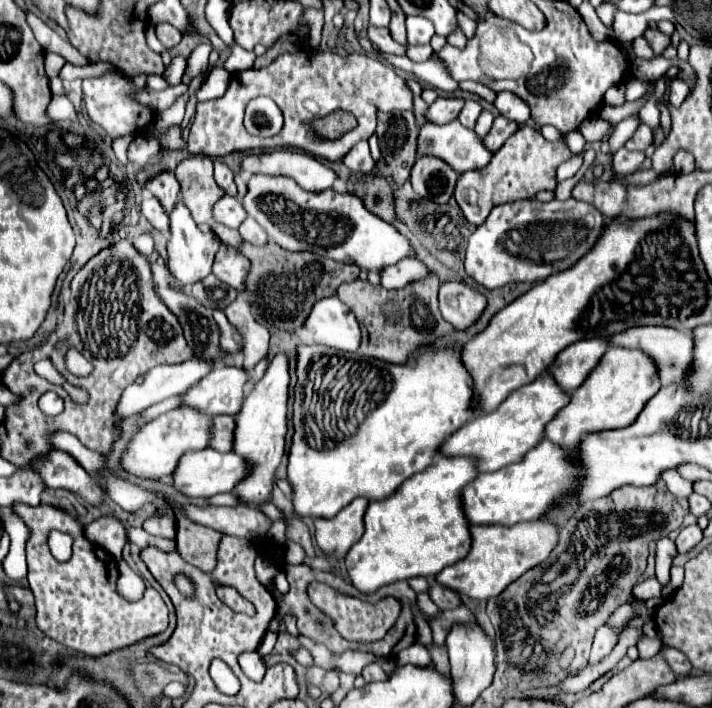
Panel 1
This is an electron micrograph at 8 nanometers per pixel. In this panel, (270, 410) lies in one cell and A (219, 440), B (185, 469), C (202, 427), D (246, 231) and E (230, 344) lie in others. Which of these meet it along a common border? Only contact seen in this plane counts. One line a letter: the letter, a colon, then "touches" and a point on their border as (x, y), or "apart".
A: touches (232, 432)
B: touches (246, 463)
C: apart
D: apart
E: apart

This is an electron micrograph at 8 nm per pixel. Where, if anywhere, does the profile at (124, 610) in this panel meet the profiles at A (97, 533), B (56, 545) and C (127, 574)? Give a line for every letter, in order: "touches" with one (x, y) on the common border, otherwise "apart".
A: touches (96, 544)
B: touches (49, 546)
C: touches (124, 598)

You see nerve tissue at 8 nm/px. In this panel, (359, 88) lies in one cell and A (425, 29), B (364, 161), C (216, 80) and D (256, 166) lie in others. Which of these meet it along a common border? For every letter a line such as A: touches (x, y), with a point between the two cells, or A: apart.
A: apart
B: touches (352, 147)
C: touches (221, 95)
D: touches (299, 150)

